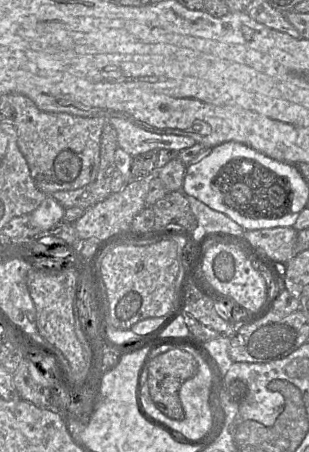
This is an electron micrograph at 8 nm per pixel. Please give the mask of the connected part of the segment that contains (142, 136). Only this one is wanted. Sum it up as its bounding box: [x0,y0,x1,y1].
[107,117,196,157]

